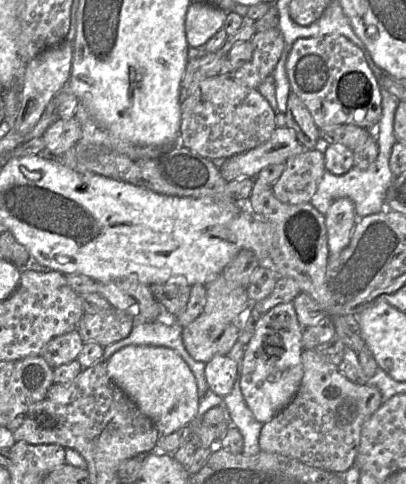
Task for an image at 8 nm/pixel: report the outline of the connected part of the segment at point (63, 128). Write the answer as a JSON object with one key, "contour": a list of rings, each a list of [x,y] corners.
{"contour":[[[57,118],[42,136],[46,147],[45,154],[62,155],[79,142],[81,135],[80,124],[75,118],[70,120]]]}

